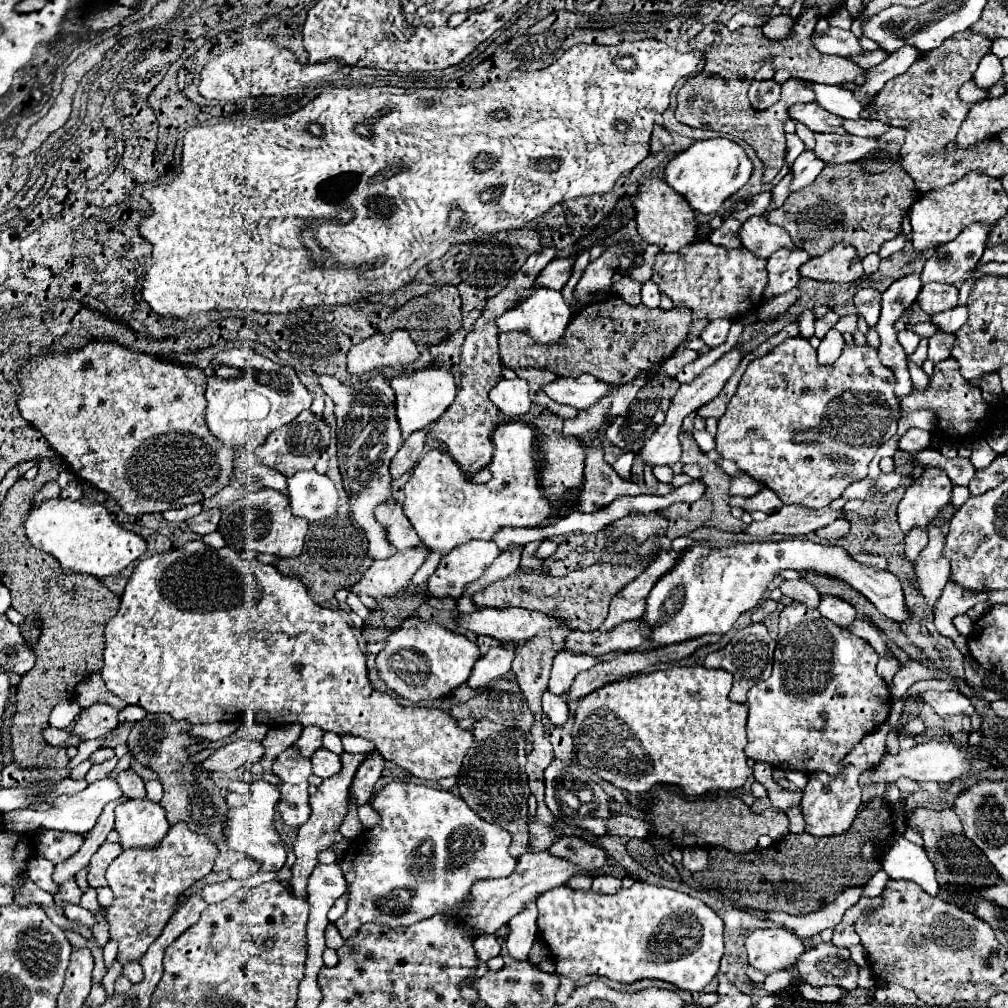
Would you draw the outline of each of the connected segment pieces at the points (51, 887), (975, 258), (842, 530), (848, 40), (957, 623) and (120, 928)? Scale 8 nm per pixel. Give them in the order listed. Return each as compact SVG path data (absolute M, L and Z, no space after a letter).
M31 856L29 864L27 864L27 876L31 870L31 882L35 882L39 888L43 888L45 892L49 892L51 896L57 896L59 886L53 884L53 864L41 856Z
M973 224L949 244L935 248L931 258L925 262L921 282L955 284L957 280L961 280L983 256L989 230L991 226L987 224Z
M841 518L841 520L835 520L835 522L829 524L829 526L819 528L819 530L817 530L817 536L823 538L823 540L829 540L829 542L835 542L835 540L843 538L843 536L849 532L849 526L851 526L849 518Z
M829 28L829 32L825 34L813 32L813 46L821 54L835 54L843 58L859 56L865 52L859 44L859 38L851 36L851 30L841 30L841 28Z
M960 614L953 618L953 626L963 634L963 636L969 636L971 632L974 632L974 623L967 614Z
M177 822L169 828L165 838L161 840L161 844L157 844L153 848L127 848L111 862L111 866L107 868L107 882L115 894L115 900L113 900L113 906L107 908L107 922L109 922L111 938L115 938L119 942L117 960L121 960L121 962L139 960L147 952L149 944L153 944L153 940L161 934L163 926L175 912L177 898L193 882L197 882L199 878L203 878L205 874L211 872L215 858L217 858L217 842L211 842L211 838L205 834L191 832L187 824Z

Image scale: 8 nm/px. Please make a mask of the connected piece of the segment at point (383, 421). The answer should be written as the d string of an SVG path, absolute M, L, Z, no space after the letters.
M375 374L357 384L341 384L333 376L321 376L321 388L335 402L337 416L337 456L339 470L343 476L343 488L349 496L349 508L353 520L363 528L369 540L369 556L385 558L393 556L389 540L385 536L385 528L377 524L375 508L385 500L393 500L391 490L391 474L389 464L397 450L403 446L403 438L399 432L397 416L395 416L395 400L393 390L381 374Z

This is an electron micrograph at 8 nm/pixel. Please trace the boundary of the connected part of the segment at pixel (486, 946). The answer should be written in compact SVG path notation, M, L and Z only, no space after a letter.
M485 932L485 936L477 936L477 940L473 942L473 948L477 952L477 958L483 960L483 962L487 962L489 958L493 958L493 956L499 954L501 946L499 946L495 934L487 934Z

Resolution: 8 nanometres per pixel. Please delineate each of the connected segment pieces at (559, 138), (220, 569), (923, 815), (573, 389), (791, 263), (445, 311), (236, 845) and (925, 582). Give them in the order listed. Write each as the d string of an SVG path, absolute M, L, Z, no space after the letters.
M639 40L639 42L623 42L619 46L599 46L599 44L577 44L573 48L569 48L555 64L543 68L543 70L535 70L535 72L527 72L519 78L513 80L499 80L499 82L489 82L483 88L475 88L475 90L453 90L453 88L397 88L397 86L377 86L377 88L325 88L313 102L309 102L305 108L297 110L295 114L289 114L285 118L279 120L258 120L253 116L243 112L237 113L233 117L243 117L240 120L221 122L215 126L197 126L191 128L185 138L183 138L183 168L181 174L167 186L155 186L155 188L147 188L143 192L143 196L151 202L153 214L149 218L145 218L139 226L139 232L145 240L149 240L153 244L153 266L147 270L145 282L143 282L143 300L159 314L159 316L167 316L167 318L191 318L203 312L211 312L211 310L257 310L257 312L267 312L267 314L289 314L301 308L321 308L321 306L343 306L343 304L355 304L355 302L363 302L369 298L369 294L393 294L395 290L403 288L405 284L413 282L415 274L427 266L431 260L441 260L447 250L455 244L463 244L469 240L475 240L481 234L493 234L493 232L505 232L505 230L517 230L523 228L529 220L535 220L537 216L549 212L555 204L565 202L565 200L573 200L573 198L581 198L581 196L591 196L591 194L605 194L611 192L615 182L629 170L633 170L639 162L643 162L649 156L649 138L651 138L651 130L655 126L655 120L659 118L659 114L663 114L669 108L669 96L671 90L675 88L675 84L687 76L693 74L699 66L699 58L693 54L683 54L677 52L675 48L665 46L663 42L657 40Z
M187 542L181 548L173 548L165 554L153 554L145 560L141 560L129 578L125 592L121 596L121 606L115 618L107 624L105 628L105 666L101 670L103 680L107 688L123 698L127 704L137 704L145 708L147 712L167 712L175 720L189 720L191 724L205 724L205 722L239 722L241 716L255 718L261 724L273 724L273 726L285 726L285 724L295 724L299 722L301 726L319 726L321 730L335 732L339 736L343 734L353 734L367 738L375 744L375 748L381 752L385 760L391 760L399 764L401 768L409 770L413 776L425 778L425 780L441 780L447 776L457 776L461 770L463 758L467 754L467 746L473 746L473 732L457 726L457 720L449 716L447 712L439 708L421 708L421 706L401 706L397 698L391 694L379 692L373 688L369 680L369 668L367 668L367 658L361 652L353 630L349 624L331 608L323 608L315 604L307 588L301 584L299 578L291 578L281 574L275 566L263 564L257 558L245 560L241 558L239 552L231 548L221 548L215 550L211 546L205 546L203 542Z
M921 806L907 814L907 826L921 832L925 848L937 848L945 836L963 834L963 826L955 816L943 816L943 812Z
M581 374L579 378L557 378L555 382L547 384L543 390L551 400L559 404L585 410L597 404L601 398L605 398L613 390L613 386L597 380L595 376Z
M779 250L767 260L767 286L763 292L763 302L769 302L791 288L797 286L801 274L799 266L811 256L805 250Z
M445 286L441 290L433 290L433 292L425 294L421 298L413 298L405 306L401 306L397 312L393 312L391 318L387 318L387 322L383 322L379 326L379 330L383 334L389 334L397 328L407 330L419 348L431 348L431 346L437 346L437 344L449 340L455 332L461 330L461 298L459 298L457 288Z
M253 780L249 784L249 796L245 796L245 804L239 808L229 808L225 822L225 842L231 850L243 852L261 864L261 872L279 870L285 866L287 848L275 830L275 812L279 804L279 788L265 780Z
M929 526L929 544L915 560L915 576L919 582L919 590L925 596L929 606L935 606L941 588L949 580L949 560L943 558L945 534L939 526Z

